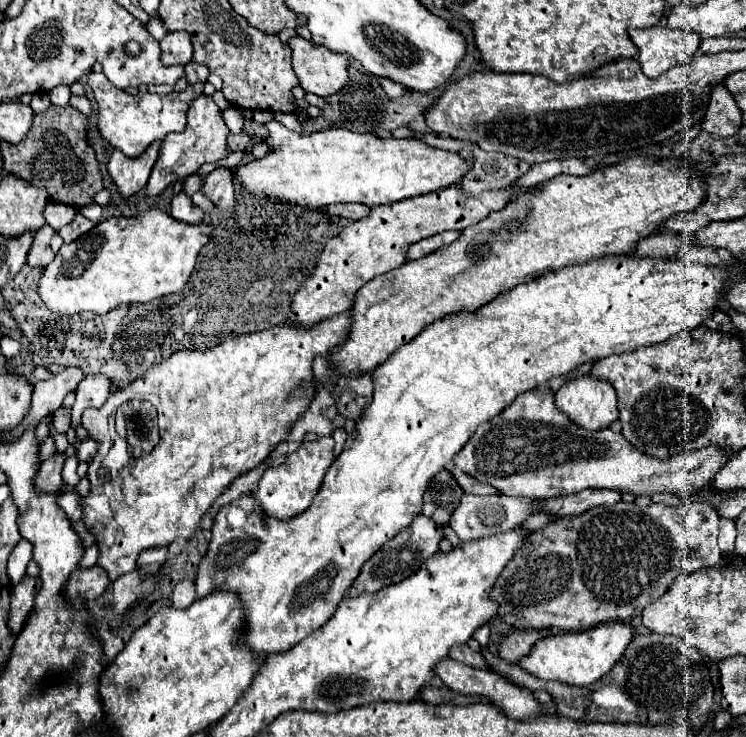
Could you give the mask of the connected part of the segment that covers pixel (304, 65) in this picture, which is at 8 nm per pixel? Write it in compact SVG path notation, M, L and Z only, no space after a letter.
M301 35L291 37L289 47L293 49L293 71L307 93L329 97L343 89L349 79L347 55L333 53Z

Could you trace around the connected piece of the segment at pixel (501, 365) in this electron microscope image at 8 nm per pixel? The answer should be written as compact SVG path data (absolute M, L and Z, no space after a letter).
M609 255L609 257L601 257L601 259L593 259L581 267L565 267L561 271L553 271L551 275L543 275L539 279L533 279L531 283L523 283L517 285L515 289L497 295L491 303L479 307L477 311L461 311L461 313L451 313L443 319L437 319L437 323L425 327L415 339L411 339L409 343L401 345L395 353L389 355L387 361L383 361L375 371L373 371L373 399L371 403L365 407L363 415L357 421L357 427L351 435L351 451L343 451L333 465L327 469L327 475L323 479L323 485L319 489L319 493L315 495L311 507L303 513L299 513L297 517L291 519L277 519L267 515L261 505L257 503L257 499L251 493L241 495L239 499L231 501L229 505L221 507L219 513L213 517L213 529L211 529L211 543L207 549L207 555L201 559L199 565L199 573L197 573L197 597L205 597L215 589L229 589L229 591L237 591L241 595L241 601L247 609L247 645L253 651L261 651L261 653L279 653L279 651L287 651L291 649L295 643L299 643L301 639L305 639L307 635L311 635L315 629L319 629L321 625L325 625L331 615L337 609L337 603L347 595L351 583L355 581L355 577L359 575L361 565L375 553L379 551L381 545L385 545L391 537L395 537L399 531L407 529L413 519L421 513L423 507L423 493L427 491L427 483L447 467L447 463L461 451L461 447L471 439L471 435L475 433L477 425L483 421L489 421L493 417L497 417L511 401L515 401L517 395L531 391L535 387L543 387L547 385L547 381L551 377L561 377L561 375L569 375L573 369L577 369L581 363L585 361L597 361L603 359L607 355L613 353L625 353L625 351L635 351L637 347L643 345L651 345L651 343L661 343L681 331L689 331L695 329L697 325L701 325L707 317L711 317L711 311L715 309L715 301L723 297L723 269L719 267L705 267L705 265L689 265L683 263L681 259L671 259L671 261L663 261L663 259L629 259L627 255Z

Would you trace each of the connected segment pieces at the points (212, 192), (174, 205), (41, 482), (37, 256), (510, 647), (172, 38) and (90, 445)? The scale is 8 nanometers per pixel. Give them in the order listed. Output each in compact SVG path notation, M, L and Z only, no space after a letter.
M215 169L209 175L205 175L205 183L201 187L201 193L221 209L235 209L235 189L233 189L233 177L229 169Z
M179 193L171 201L171 217L183 223L197 225L203 219L203 211L191 203L191 197L187 197L185 193Z
M53 453L49 459L41 463L41 469L35 477L35 487L39 491L57 491L59 487L63 487L61 471L63 471L65 459L67 459L65 453Z
M43 225L37 233L35 233L35 241L31 245L31 251L29 251L29 257L27 257L27 263L31 267L47 267L55 253L59 251L59 247L63 245L63 239L59 237L59 233L49 227L49 225Z
M515 629L513 633L509 633L501 645L499 645L499 657L507 663L517 663L523 655L527 655L531 651L531 647L543 639L543 637L551 637L553 631L551 629L539 629L539 631L521 631Z
M173 31L167 33L161 39L161 61L165 65L185 65L191 61L193 47L191 47L191 37L185 31Z
M87 437L87 439L85 439L83 443L81 443L81 447L77 449L77 455L79 455L79 461L85 461L85 463L93 461L93 457L97 455L97 447L99 447L99 443L95 443L95 439Z

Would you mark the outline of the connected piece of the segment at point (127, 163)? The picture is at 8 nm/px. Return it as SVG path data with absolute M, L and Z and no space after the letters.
M161 141L151 143L151 147L147 147L147 151L139 155L139 159L127 159L121 151L113 151L107 171L117 183L119 193L123 197L131 197L147 185L155 159L159 155L159 147L161 147Z

